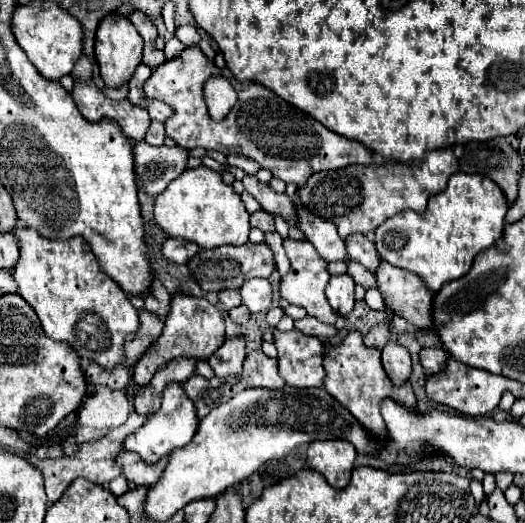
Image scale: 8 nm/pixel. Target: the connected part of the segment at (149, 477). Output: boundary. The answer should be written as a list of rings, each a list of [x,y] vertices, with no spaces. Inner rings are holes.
[[[122,453],[122,457],[118,457],[118,465],[122,465],[122,475],[128,481],[132,481],[136,485],[146,485],[146,487],[158,481],[166,463],[168,463],[168,457],[160,459],[154,465],[144,463],[136,453]]]

